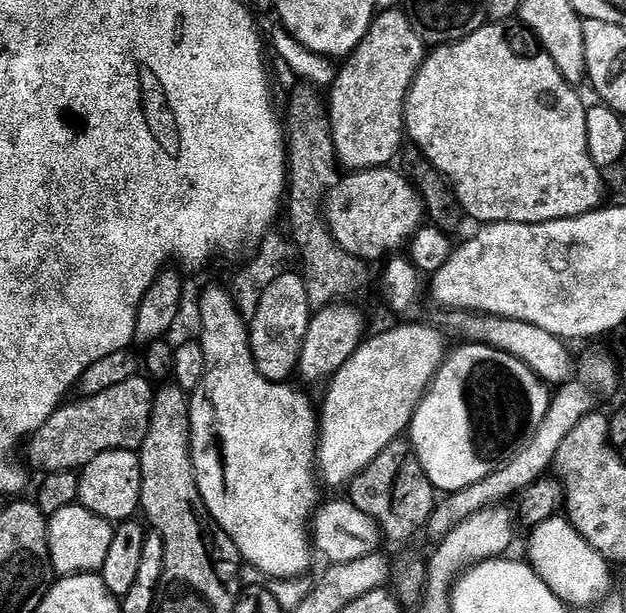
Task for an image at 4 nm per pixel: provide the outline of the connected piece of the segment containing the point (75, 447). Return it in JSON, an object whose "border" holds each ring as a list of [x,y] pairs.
{"border":[[[134,376],[116,387],[107,388],[97,396],[68,401],[56,410],[54,416],[40,430],[30,435],[26,443],[27,454],[39,472],[50,472],[78,471],[88,466],[97,456],[101,456],[101,452],[138,451],[145,440],[145,432],[149,432],[154,399],[152,383],[146,377]]]}

